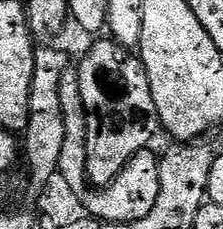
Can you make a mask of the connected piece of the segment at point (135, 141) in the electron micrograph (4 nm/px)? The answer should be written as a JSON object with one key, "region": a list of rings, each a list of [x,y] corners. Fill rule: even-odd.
{"region":[[[104,39],[105,41],[97,41],[85,54],[81,57],[81,62],[76,62],[75,72],[77,74],[77,82],[79,83],[79,95],[83,95],[83,107],[85,108],[85,126],[87,127],[87,139],[85,140],[85,175],[88,184],[93,187],[104,187],[114,181],[120,175],[127,163],[135,155],[139,155],[143,150],[150,148],[154,143],[153,136],[159,133],[159,122],[157,120],[157,112],[155,111],[155,99],[151,95],[151,83],[145,74],[145,67],[141,64],[136,56],[126,55],[121,46],[112,39]]]}

